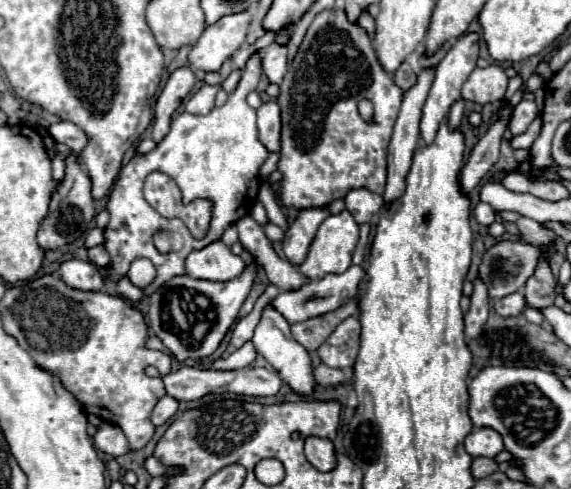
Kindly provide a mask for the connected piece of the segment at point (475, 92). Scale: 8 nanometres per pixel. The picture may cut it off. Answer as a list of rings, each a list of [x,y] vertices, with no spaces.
[[[488,65],[484,69],[476,67],[462,87],[462,97],[466,101],[486,105],[500,101],[508,87],[508,75],[500,65]]]

